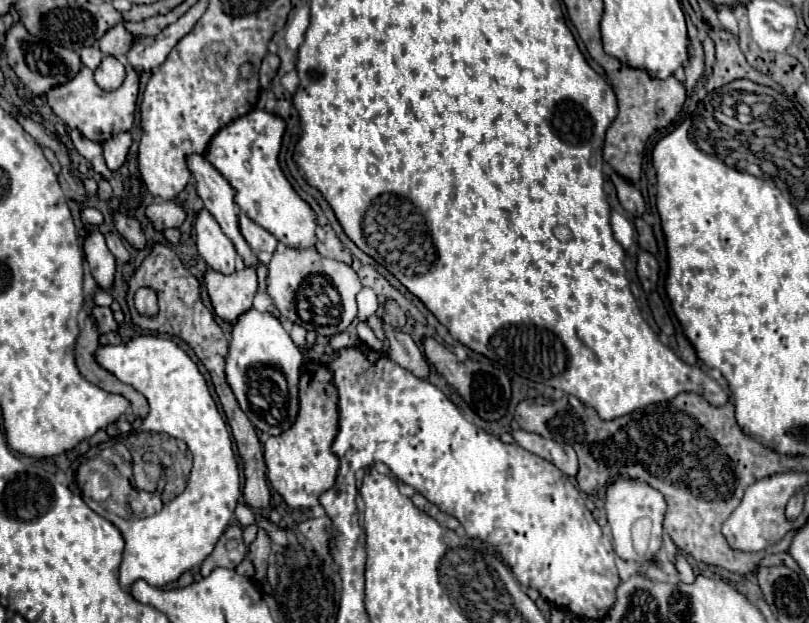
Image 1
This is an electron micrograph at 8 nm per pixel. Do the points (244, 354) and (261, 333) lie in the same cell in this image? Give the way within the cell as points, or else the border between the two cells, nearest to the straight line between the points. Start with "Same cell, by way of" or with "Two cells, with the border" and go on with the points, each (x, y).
Same cell, by way of (255, 345)

